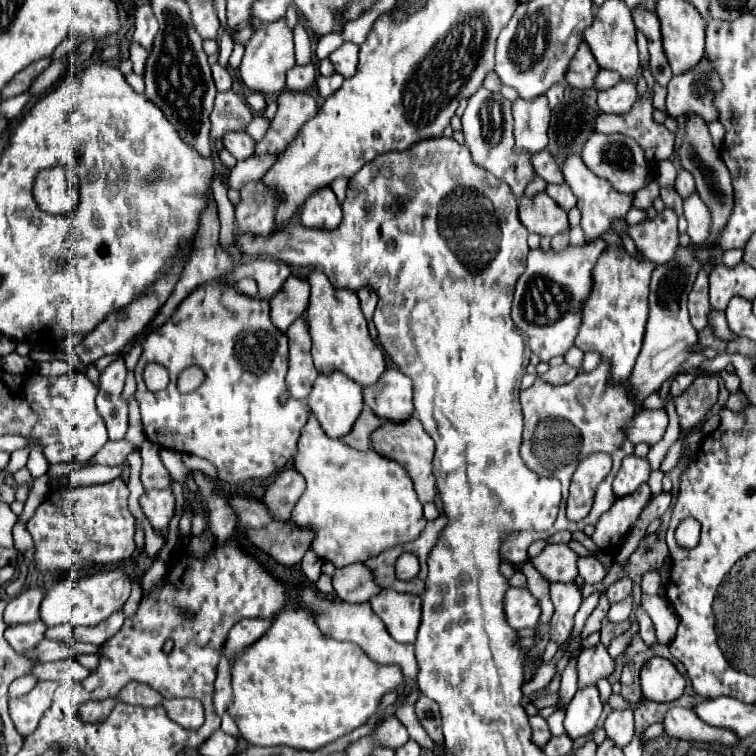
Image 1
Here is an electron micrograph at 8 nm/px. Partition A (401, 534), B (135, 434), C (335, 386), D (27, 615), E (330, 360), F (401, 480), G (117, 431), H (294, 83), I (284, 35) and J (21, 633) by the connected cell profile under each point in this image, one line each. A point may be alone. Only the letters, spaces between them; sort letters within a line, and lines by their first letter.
A F
B
C
D
E
G
H
I
J

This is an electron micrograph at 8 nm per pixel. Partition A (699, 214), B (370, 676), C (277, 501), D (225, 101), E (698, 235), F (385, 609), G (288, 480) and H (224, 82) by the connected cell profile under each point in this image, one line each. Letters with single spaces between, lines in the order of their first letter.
A E
B
C G
D
F
H

